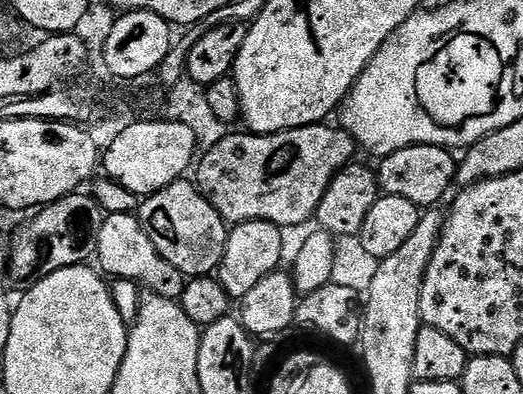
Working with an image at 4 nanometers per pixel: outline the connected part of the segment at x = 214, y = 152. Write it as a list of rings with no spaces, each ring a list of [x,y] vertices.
[[[332,124],[299,126],[277,134],[228,132],[218,144],[205,149],[199,155],[198,165],[194,170],[194,181],[200,191],[208,197],[210,204],[214,204],[214,208],[229,224],[273,222],[278,227],[289,228],[288,226],[300,226],[303,222],[311,223],[315,219],[318,204],[322,204],[322,198],[326,196],[326,190],[334,176],[357,157],[356,139],[345,129],[328,125]]]

